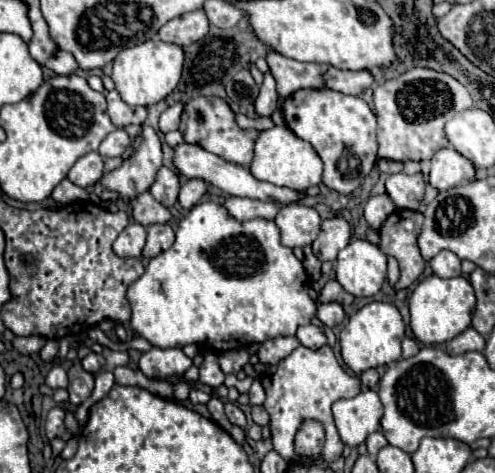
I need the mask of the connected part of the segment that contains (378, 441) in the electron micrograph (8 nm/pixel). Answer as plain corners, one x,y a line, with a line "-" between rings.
375,431
375,433
371,433
369,437
367,437
367,451
369,451
369,455
371,457
375,457
377,455
377,451
381,449
381,447
385,447
387,445
387,439
383,437
383,433
381,431

